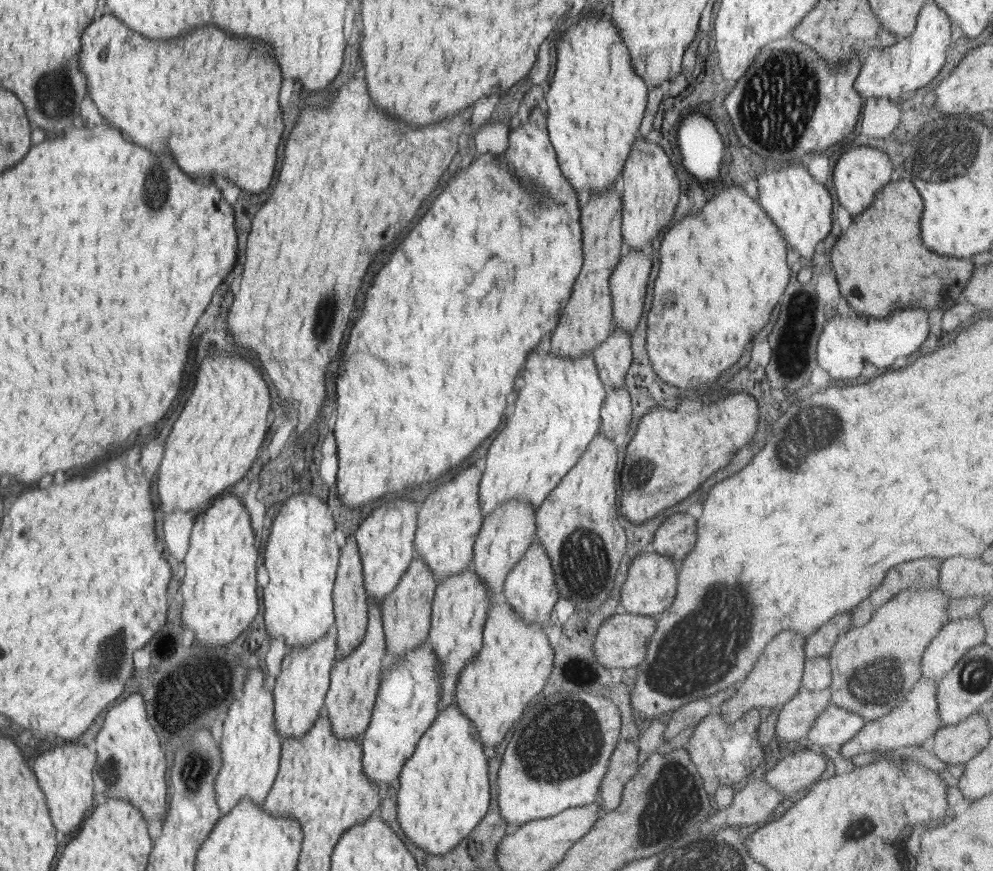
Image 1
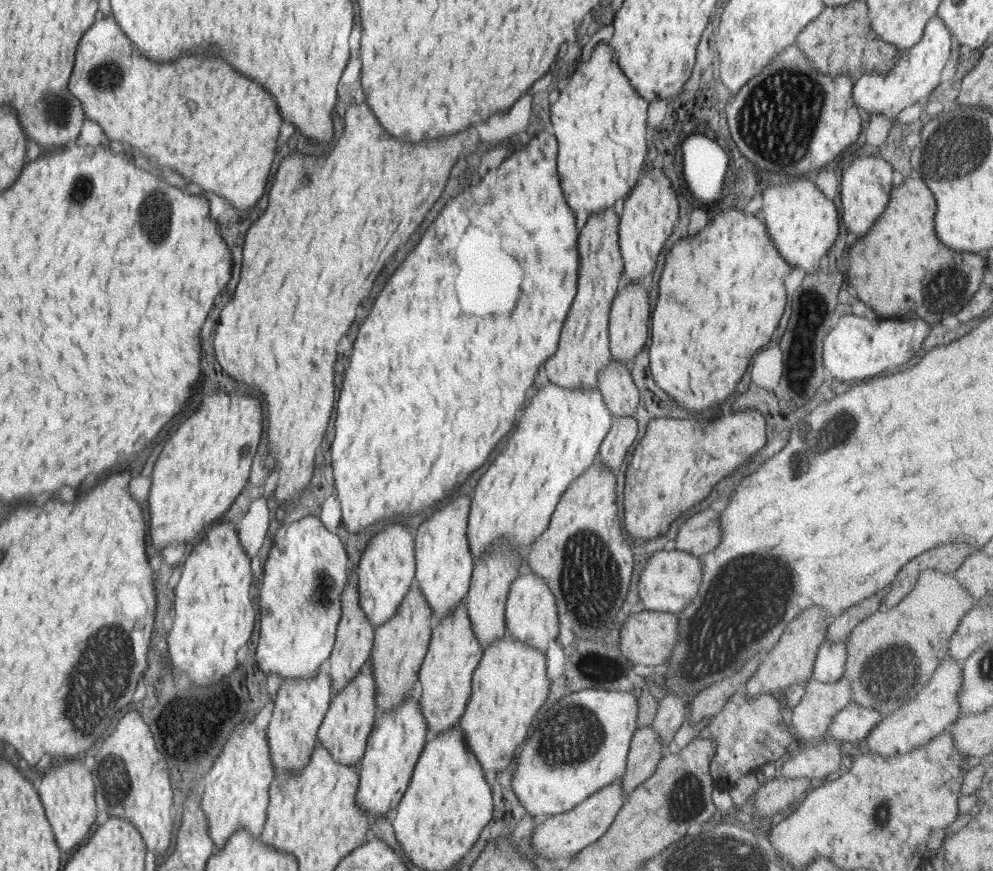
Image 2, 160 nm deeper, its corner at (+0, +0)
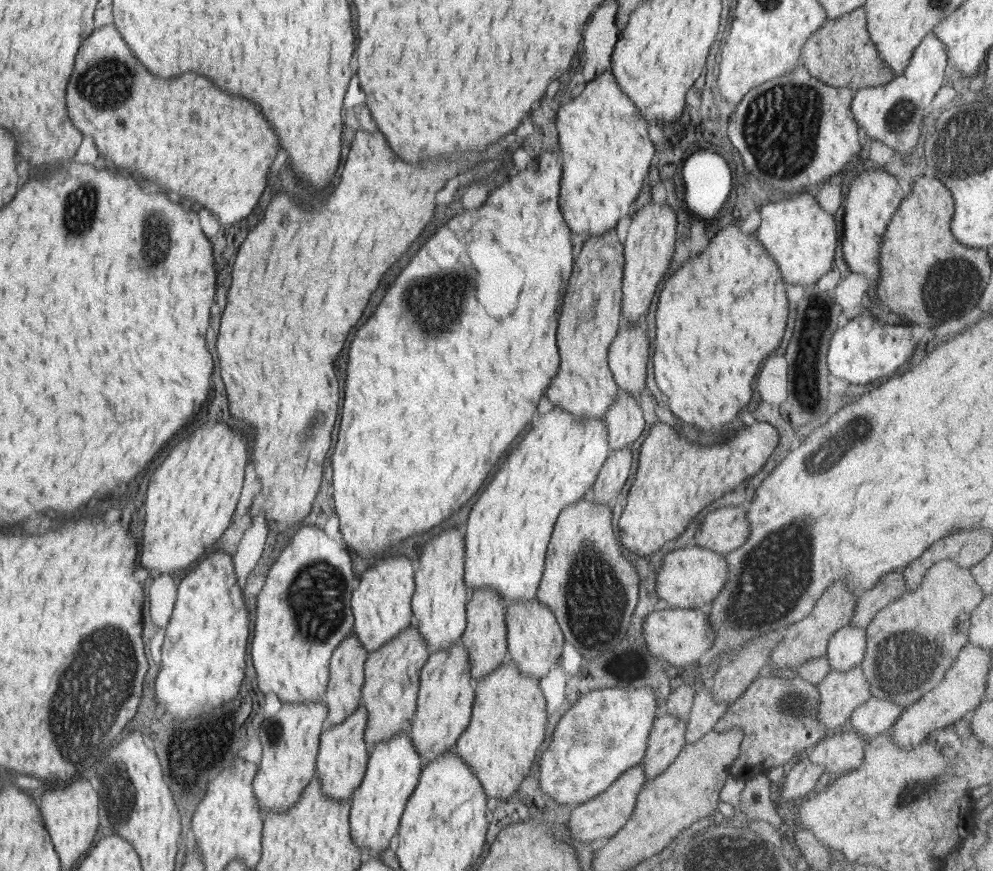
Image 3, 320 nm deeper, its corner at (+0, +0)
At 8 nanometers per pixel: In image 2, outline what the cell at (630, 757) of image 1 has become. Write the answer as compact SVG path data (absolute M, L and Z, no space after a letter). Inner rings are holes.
M652 725L634 732L630 744L626 773L621 779L623 798L654 775L658 762L668 752L668 746L660 744Z

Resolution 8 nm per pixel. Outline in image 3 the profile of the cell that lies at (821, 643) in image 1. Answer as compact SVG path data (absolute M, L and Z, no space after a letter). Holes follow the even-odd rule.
M904 569L885 574L876 586L858 596L850 625L858 628L868 626L877 612L904 594L907 580L903 571Z

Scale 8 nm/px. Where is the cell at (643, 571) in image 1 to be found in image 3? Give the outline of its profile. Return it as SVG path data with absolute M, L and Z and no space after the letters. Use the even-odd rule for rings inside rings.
M686 546L664 557L656 579L656 592L672 609L706 609L727 584L729 564L726 554L698 546Z

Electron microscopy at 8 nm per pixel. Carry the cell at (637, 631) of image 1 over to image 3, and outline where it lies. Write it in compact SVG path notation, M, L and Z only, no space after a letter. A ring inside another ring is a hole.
M662 609L651 612L643 622L643 635L646 648L653 656L664 659L666 664L690 669L700 660L700 656L713 646L715 632L711 630L706 610Z

